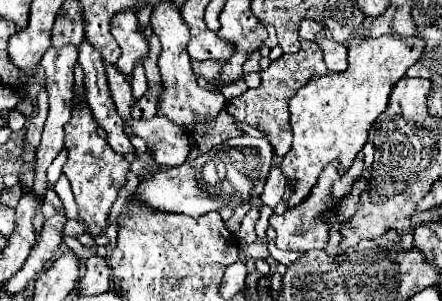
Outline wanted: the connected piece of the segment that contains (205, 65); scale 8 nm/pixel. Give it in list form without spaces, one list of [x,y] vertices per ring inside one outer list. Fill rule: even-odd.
[[[192,62],[194,74],[202,76],[206,82],[218,78],[218,68],[222,68],[222,62]]]

